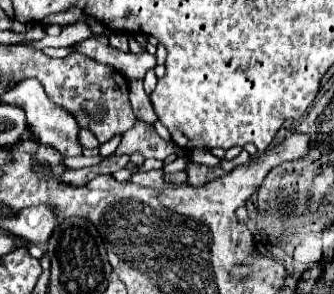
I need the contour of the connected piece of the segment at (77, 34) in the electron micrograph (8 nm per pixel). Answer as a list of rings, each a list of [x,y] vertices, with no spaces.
[[[76,21],[72,25],[66,25],[58,37],[49,38],[49,35],[46,35],[40,41],[31,42],[30,46],[38,50],[43,50],[45,47],[70,47],[74,43],[80,43],[82,39],[88,39],[90,35],[92,35],[90,27],[84,21],[82,23]]]

